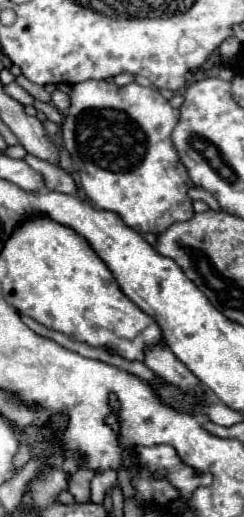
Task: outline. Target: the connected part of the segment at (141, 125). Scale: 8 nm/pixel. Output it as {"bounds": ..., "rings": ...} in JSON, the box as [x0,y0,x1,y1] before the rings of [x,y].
{"bounds":[62,81,194,233],"rings":[[[82,81],[82,83],[76,83],[72,85],[72,93],[70,93],[70,109],[64,117],[64,123],[62,123],[62,135],[64,135],[64,147],[66,151],[70,153],[70,157],[74,161],[88,161],[86,165],[76,165],[78,167],[78,173],[80,173],[80,183],[88,195],[88,199],[98,207],[98,209],[108,209],[108,211],[114,211],[118,213],[124,223],[128,227],[132,227],[134,231],[138,233],[164,233],[170,225],[178,223],[178,221],[188,221],[192,215],[194,215],[194,209],[192,209],[192,199],[188,197],[188,189],[194,187],[194,183],[190,181],[190,175],[186,173],[186,167],[178,161],[178,151],[174,149],[172,145],[172,131],[174,131],[174,125],[178,123],[178,109],[174,109],[158,91],[154,91],[152,87],[142,87],[138,83],[130,83],[130,85],[124,85],[124,87],[118,87],[116,83],[112,81]]]}

